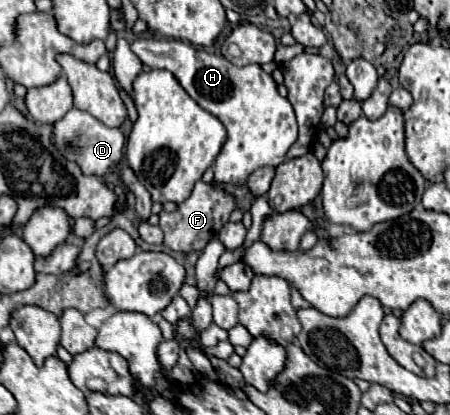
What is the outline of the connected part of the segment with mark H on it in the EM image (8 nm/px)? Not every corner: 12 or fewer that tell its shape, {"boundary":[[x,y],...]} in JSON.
{"boundary":[[185,41],[131,51],[167,69],[227,139],[217,183],[279,165],[297,141],[293,105],[259,65]]}

